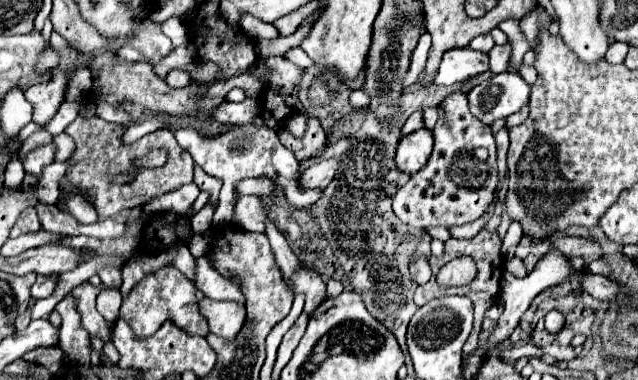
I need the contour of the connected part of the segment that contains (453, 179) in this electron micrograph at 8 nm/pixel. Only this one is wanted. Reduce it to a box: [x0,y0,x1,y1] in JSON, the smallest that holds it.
[392,92,498,226]

